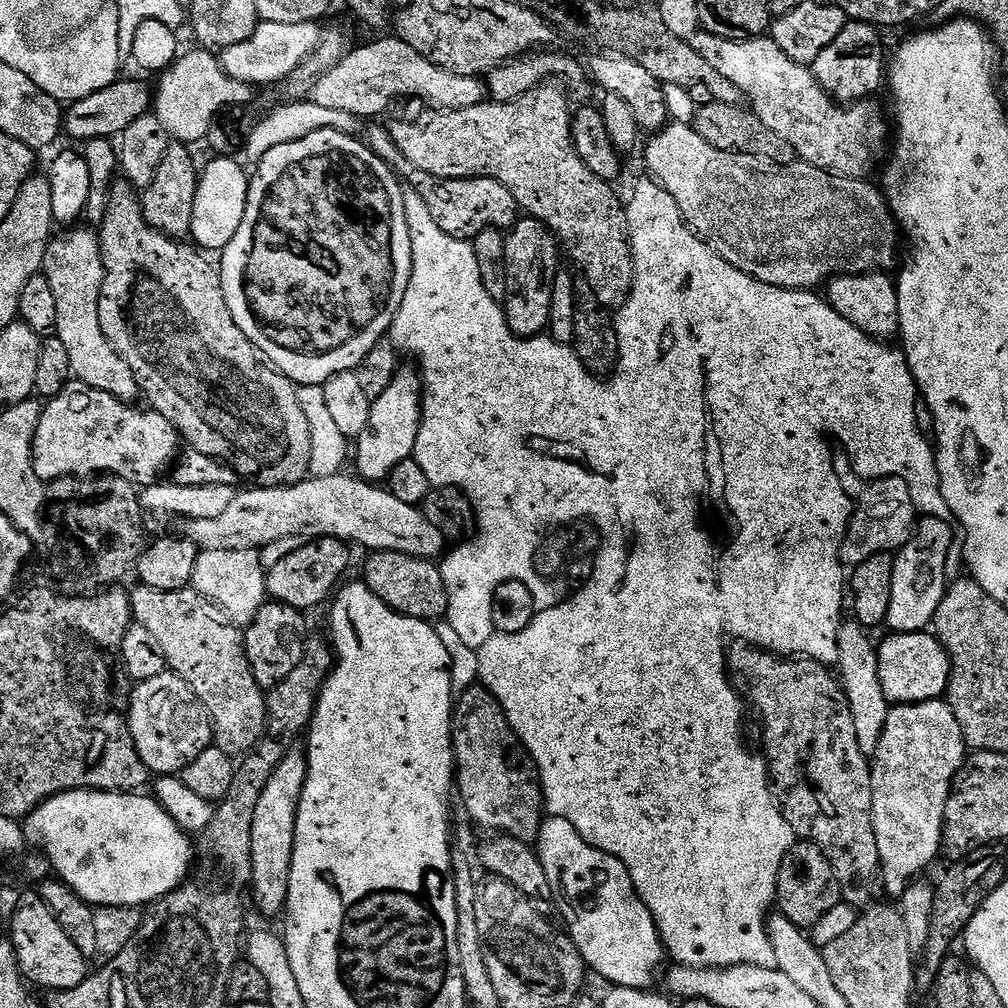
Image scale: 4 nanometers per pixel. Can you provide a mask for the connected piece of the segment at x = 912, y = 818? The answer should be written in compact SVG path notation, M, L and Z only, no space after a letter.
M943 699L927 700L917 704L897 704L891 709L889 717L886 718L885 729L882 730L881 742L878 744L877 752L871 761L872 769L872 821L874 822L874 838L878 838L878 850L880 851L879 871L884 872L884 888L893 898L899 898L907 890L909 884L917 879L932 863L935 862L936 856L941 855L940 843L944 833L944 815L946 814L946 802L952 789L952 779L956 777L966 759L966 745L962 726L958 726L958 718L954 718L954 710Z

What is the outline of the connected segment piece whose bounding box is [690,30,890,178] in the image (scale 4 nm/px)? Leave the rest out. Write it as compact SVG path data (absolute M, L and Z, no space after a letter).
M699 31L691 37L691 46L718 70L729 82L738 86L741 97L750 105L751 111L756 113L774 134L779 134L794 146L797 157L805 164L813 164L822 170L831 172L834 176L867 177L868 171L876 163L885 159L890 148L890 120L884 117L884 112L878 105L872 104L871 99L857 100L847 106L841 106L828 93L822 91L816 81L811 67L794 62L770 38L753 38L750 40L727 40L706 31Z

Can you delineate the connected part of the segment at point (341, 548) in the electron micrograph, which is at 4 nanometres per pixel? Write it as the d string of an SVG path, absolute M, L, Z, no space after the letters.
M320 536L317 540L301 543L298 550L287 554L282 562L267 569L267 595L275 603L291 608L309 610L308 608L318 607L324 599L327 601L337 591L338 585L345 579L344 571L352 564L351 550L353 551L345 541L336 536Z

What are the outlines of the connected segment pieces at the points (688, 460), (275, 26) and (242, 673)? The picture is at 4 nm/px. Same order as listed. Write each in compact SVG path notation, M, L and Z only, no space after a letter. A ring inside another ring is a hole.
M645 178L645 180L637 182L636 193L630 198L627 197L626 200L628 234L632 242L632 265L636 271L636 277L632 279L632 293L630 294L630 298L618 309L614 316L616 321L616 333L620 339L620 359L617 360L615 369L618 373L620 372L620 376L612 374L607 378L601 378L599 375L589 372L587 368L581 365L575 347L560 344L558 341L552 339L551 335L541 334L539 336L530 336L527 338L515 336L506 322L506 314L504 313L501 301L490 298L490 294L486 294L486 286L482 286L482 274L478 270L478 258L474 254L471 243L467 240L459 240L450 234L446 234L446 230L442 230L442 226L438 226L438 222L434 222L434 218L430 218L430 209L426 206L426 202L422 202L422 198L418 198L418 194L414 189L405 187L404 201L406 202L406 222L410 225L412 273L410 274L410 282L406 286L406 298L402 298L402 306L398 306L398 314L394 314L394 322L390 329L390 339L397 352L403 354L405 357L413 356L414 359L420 360L418 371L422 381L422 411L420 414L420 429L418 430L418 442L416 443L414 458L418 462L418 466L422 466L422 470L426 470L426 478L430 478L433 489L460 489L461 492L465 492L468 495L468 500L472 503L472 511L476 513L474 535L467 542L453 547L456 549L454 549L453 552L451 549L451 551L443 557L440 564L440 573L443 576L443 581L446 582L447 588L448 615L446 617L447 622L437 623L435 625L435 630L438 634L438 638L442 638L442 646L446 646L446 654L450 654L452 691L453 693L461 694L468 688L477 687L479 681L483 687L491 690L494 694L494 698L498 698L498 702L502 706L502 710L506 714L510 726L518 734L518 738L524 743L528 753L532 755L532 760L536 764L536 769L540 771L540 785L544 787L544 802L547 811L558 818L566 818L566 822L570 822L570 826L574 826L574 830L578 830L578 834L582 834L582 838L586 838L586 842L590 842L590 846L594 846L598 850L602 850L606 854L618 858L618 862L622 862L626 866L626 870L634 882L634 890L638 890L642 902L646 902L646 906L650 910L650 914L656 923L656 929L660 931L660 941L664 943L665 953L667 953L671 959L673 956L673 961L675 961L676 964L685 964L686 966L694 966L695 968L733 968L734 966L742 966L743 964L762 966L763 968L774 968L776 967L774 946L770 944L770 938L768 937L766 917L769 915L770 909L776 902L776 883L778 882L778 870L782 870L782 858L786 858L786 854L795 846L798 837L790 826L790 822L786 822L780 805L777 804L776 799L772 796L772 785L768 783L767 759L765 759L759 751L756 751L757 753L751 752L751 750L744 745L743 716L744 704L746 708L746 700L741 693L741 697L736 693L737 685L735 683L732 685L731 682L728 681L730 669L728 667L728 657L726 655L726 643L724 644L724 639L726 639L727 636L733 636L733 641L751 644L753 648L762 648L766 652L771 652L785 658L807 658L809 660L816 660L818 663L825 666L832 666L837 663L839 658L838 638L842 623L840 603L842 603L843 600L845 603L846 600L846 568L845 565L840 563L840 543L844 540L844 535L848 533L848 524L852 520L854 511L854 500L853 497L848 497L848 492L844 489L844 484L840 481L840 476L836 473L835 466L832 465L832 452L828 449L828 439L830 439L831 436L844 447L844 452L848 455L848 460L852 463L853 470L856 471L858 475L865 476L865 481L883 480L885 476L897 476L898 478L902 478L910 490L910 498L914 502L914 506L920 516L933 516L947 524L953 523L950 506L946 506L946 498L942 498L940 475L938 474L938 466L936 465L936 453L933 445L930 443L929 437L922 435L918 430L918 418L914 418L914 406L918 399L918 389L916 386L916 379L912 377L912 371L908 365L908 360L904 356L903 351L896 349L895 352L894 349L888 348L892 346L889 346L885 341L875 340L873 336L868 336L862 330L858 330L858 326L846 322L846 318L842 318L842 314L838 314L828 305L828 301L823 295L817 294L812 290L770 286L766 282L756 280L752 276L747 276L742 270L730 266L730 262L723 260L709 244L705 244L704 241L684 223L683 218L680 216L680 211L678 210L678 202L674 202L674 198L671 194L667 192L661 184L657 184L655 180ZM583 516L588 520L593 520L593 522L600 527L600 532L604 535L604 541L600 544L600 553L595 553L594 559L596 561L596 569L590 578L590 582L586 586L577 587L575 591L573 591L576 593L574 593L569 600L565 600L568 591L570 591L569 585L563 579L552 579L538 574L536 568L536 552L538 546L544 540L544 537L548 534L550 529L568 526L564 524L576 522L582 519ZM508 581L520 581L525 586L529 587L530 594L534 596L537 614L534 618L534 622L530 622L530 626L526 626L526 630L522 630L513 636L501 636L496 634L496 627L493 622L493 596L497 592L498 587Z
M261 22L246 42L238 42L238 46L230 46L219 53L220 64L234 78L243 84L259 86L259 84L276 84L288 75L299 73L301 64L312 55L312 51L320 44L322 32L316 29L313 22Z
M136 586L130 595L135 623L146 626L146 630L154 634L168 668L192 687L212 714L215 747L227 756L243 757L244 740L261 735L262 718L268 715L266 692L258 686L248 664L243 631L223 619L215 620L207 612L208 601L191 586L169 592Z

